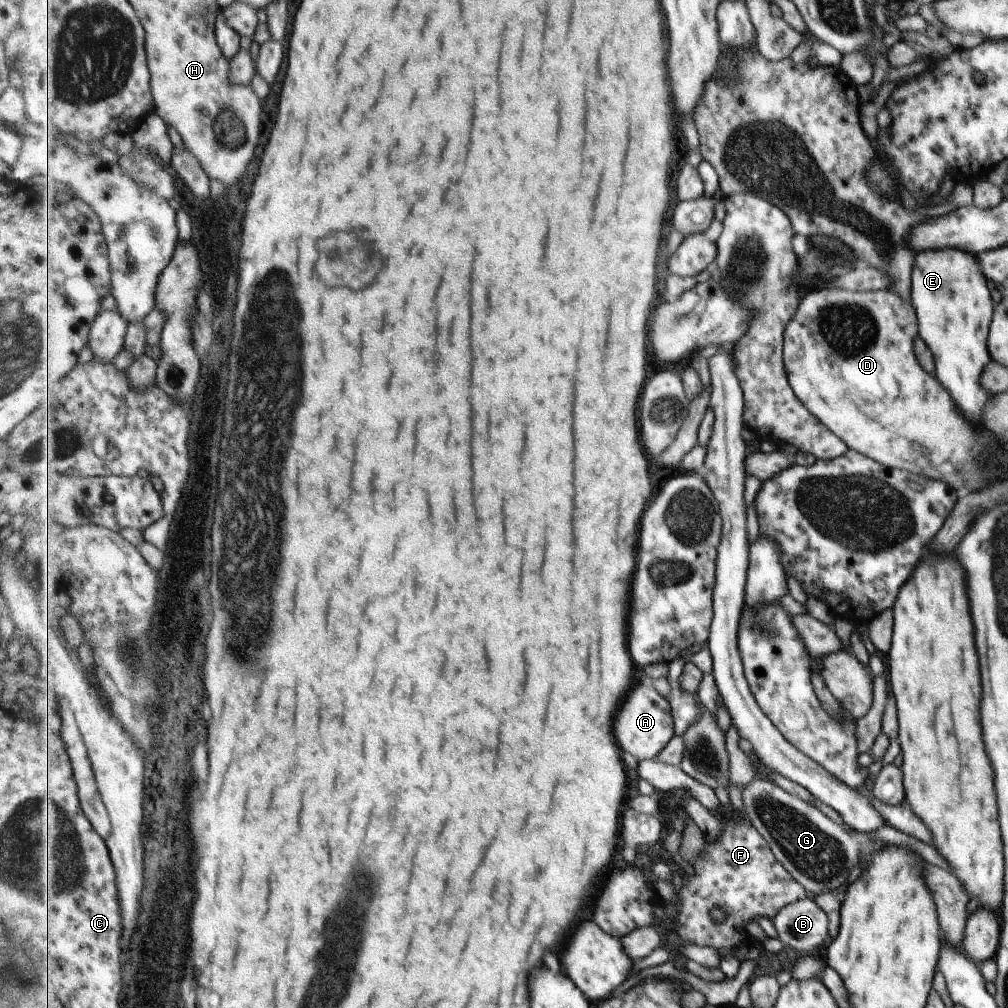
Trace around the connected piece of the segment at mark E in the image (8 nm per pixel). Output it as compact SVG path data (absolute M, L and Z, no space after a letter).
M938 248L916 254L911 305L917 316L919 337L934 354L938 382L950 392L962 414L970 420L980 420L980 412L988 398L979 383L984 364L990 362L986 336L994 310L986 282L978 260L968 251Z

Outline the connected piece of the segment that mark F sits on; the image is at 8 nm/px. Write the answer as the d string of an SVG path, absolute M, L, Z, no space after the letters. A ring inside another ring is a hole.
M736 815L725 826L722 838L713 845L708 842L706 852L696 861L696 876L684 874L685 884L680 887L670 881L658 881L656 888L658 901L663 908L678 898L676 889L681 890L677 931L682 941L700 946L713 946L723 953L719 968L725 979L734 978L742 962L732 954L750 935L746 930L748 922L757 921L758 916L767 916L773 920L777 914L792 903L804 900L806 887L797 882L794 875L778 860L772 845L762 836L750 818L739 818ZM721 908L726 913L722 924L712 920L712 910Z

